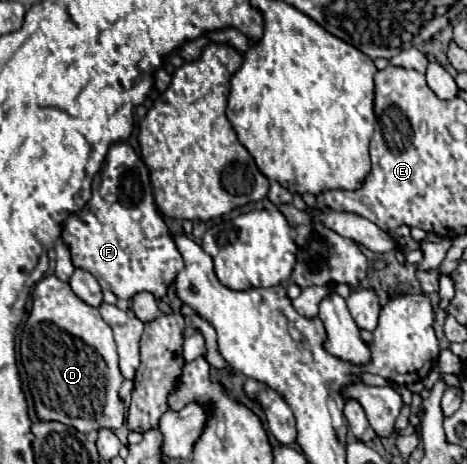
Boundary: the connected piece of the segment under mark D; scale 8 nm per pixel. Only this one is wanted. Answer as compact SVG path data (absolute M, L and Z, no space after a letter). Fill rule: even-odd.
M53 274L35 286L33 310L25 326L31 342L21 346L21 362L27 372L37 416L73 426L83 434L99 428L121 428L125 422L125 406L119 400L123 376L117 364L113 332L99 310L85 304L73 294L67 282ZM73 336L83 342L73 342Z

